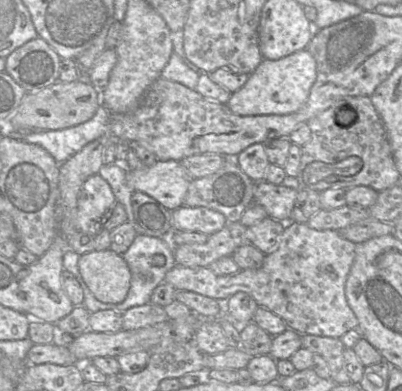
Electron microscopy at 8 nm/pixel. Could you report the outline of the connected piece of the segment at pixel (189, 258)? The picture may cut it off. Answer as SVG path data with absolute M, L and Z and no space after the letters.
M227 221L227 224L210 235L205 243L177 246L173 255L177 265L188 268L207 267L222 257L231 256L238 247L247 244L251 244L247 237L247 227L240 221Z

